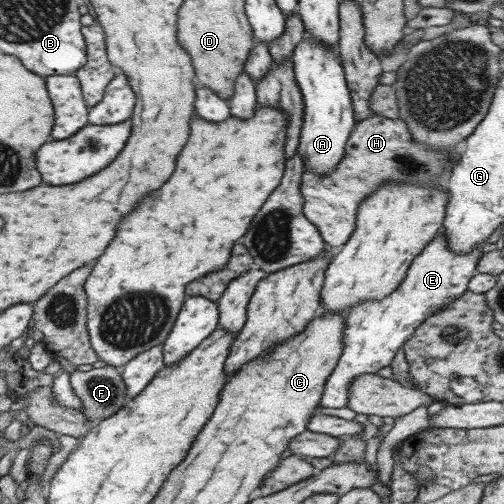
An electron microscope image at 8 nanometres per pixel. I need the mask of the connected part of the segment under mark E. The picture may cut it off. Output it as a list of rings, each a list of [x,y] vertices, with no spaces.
[[[441,232],[435,234],[429,244],[411,260],[405,278],[399,286],[381,300],[365,300],[349,308],[345,313],[342,331],[342,350],[336,366],[326,378],[321,399],[321,408],[343,408],[348,402],[351,378],[357,374],[376,374],[380,368],[389,366],[397,350],[420,328],[425,318],[439,310],[445,310],[451,300],[466,291],[467,283],[477,274],[477,261],[488,248],[479,244],[473,252],[461,256],[447,248],[447,240]]]

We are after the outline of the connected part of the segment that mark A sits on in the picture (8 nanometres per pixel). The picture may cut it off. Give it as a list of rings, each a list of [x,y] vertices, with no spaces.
[[[303,30],[303,38],[293,48],[291,60],[295,84],[301,92],[304,106],[297,154],[303,160],[302,166],[323,176],[333,172],[337,162],[343,158],[345,142],[355,124],[350,94],[339,59],[339,48],[319,44],[307,30]]]

